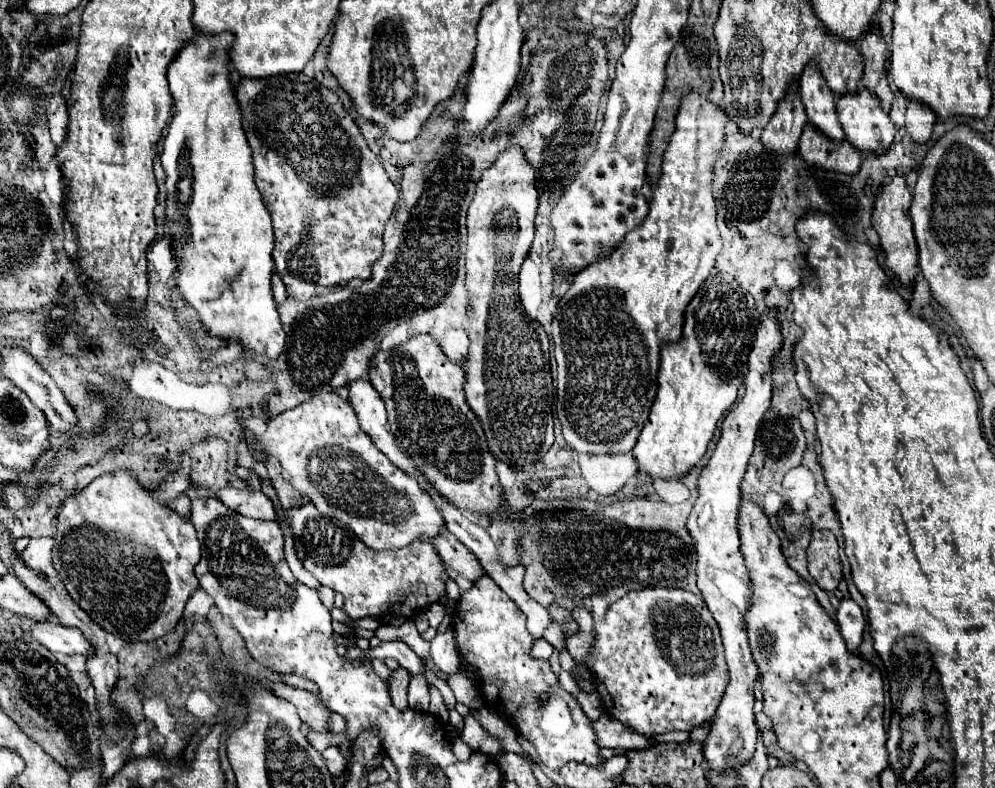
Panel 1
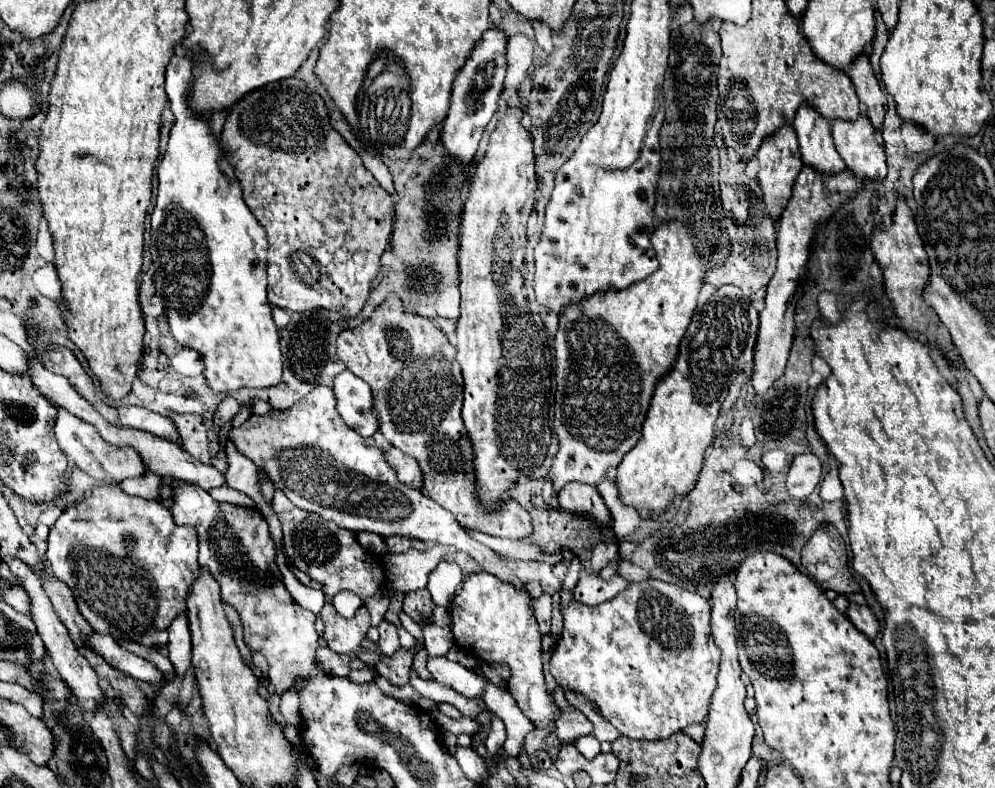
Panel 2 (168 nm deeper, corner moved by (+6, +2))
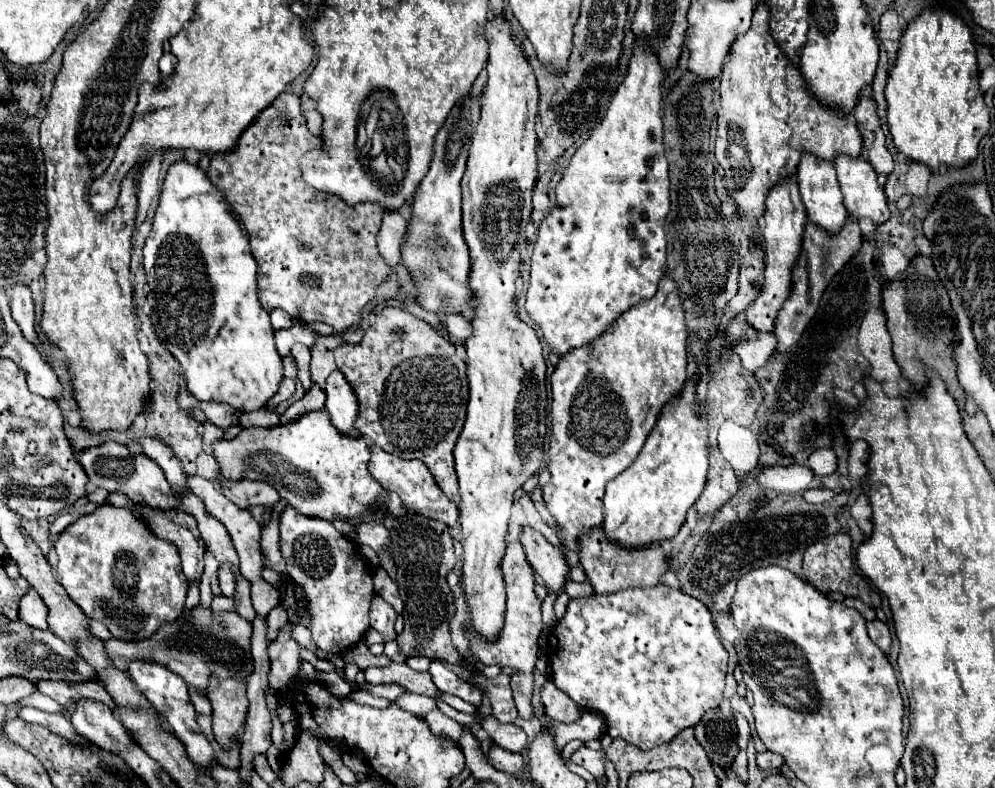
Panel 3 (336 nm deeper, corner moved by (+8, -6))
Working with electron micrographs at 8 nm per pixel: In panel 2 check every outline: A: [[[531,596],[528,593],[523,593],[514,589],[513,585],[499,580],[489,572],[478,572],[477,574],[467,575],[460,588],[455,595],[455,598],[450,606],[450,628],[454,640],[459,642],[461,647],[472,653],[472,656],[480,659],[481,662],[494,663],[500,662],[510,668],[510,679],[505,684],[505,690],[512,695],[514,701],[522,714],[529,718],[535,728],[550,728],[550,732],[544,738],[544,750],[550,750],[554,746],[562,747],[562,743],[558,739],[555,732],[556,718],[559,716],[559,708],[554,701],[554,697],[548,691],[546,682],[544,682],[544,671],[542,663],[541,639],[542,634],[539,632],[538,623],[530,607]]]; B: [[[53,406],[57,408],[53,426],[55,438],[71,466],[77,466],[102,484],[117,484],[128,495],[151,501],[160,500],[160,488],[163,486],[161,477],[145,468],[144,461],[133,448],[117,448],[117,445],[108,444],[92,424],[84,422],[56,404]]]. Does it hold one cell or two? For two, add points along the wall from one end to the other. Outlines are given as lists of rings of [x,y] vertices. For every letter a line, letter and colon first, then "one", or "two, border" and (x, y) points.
A: one
B: two, border (148, 470), (142, 475), (125, 477), (116, 483)

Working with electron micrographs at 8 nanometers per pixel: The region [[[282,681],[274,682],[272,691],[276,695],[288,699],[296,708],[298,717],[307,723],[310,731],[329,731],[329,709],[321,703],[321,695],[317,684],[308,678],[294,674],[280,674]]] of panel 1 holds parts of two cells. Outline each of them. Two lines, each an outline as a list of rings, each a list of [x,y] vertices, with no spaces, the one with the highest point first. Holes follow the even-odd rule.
[[[281,673],[280,674],[281,678],[282,678],[282,682],[284,684],[288,684],[290,686],[293,686],[294,688],[303,688],[305,690],[310,691],[313,695],[315,695],[315,697],[321,701],[321,695],[320,695],[320,691],[318,689],[317,684],[315,684],[315,682],[308,678],[305,678],[303,676],[298,676],[298,675],[294,675],[294,674],[286,674],[286,673]]]
[[[282,681],[274,682],[272,691],[275,691],[277,696],[288,699],[288,702],[294,705],[298,717],[309,725],[310,731],[326,733],[330,730],[329,709],[310,691],[303,688],[294,688]]]

